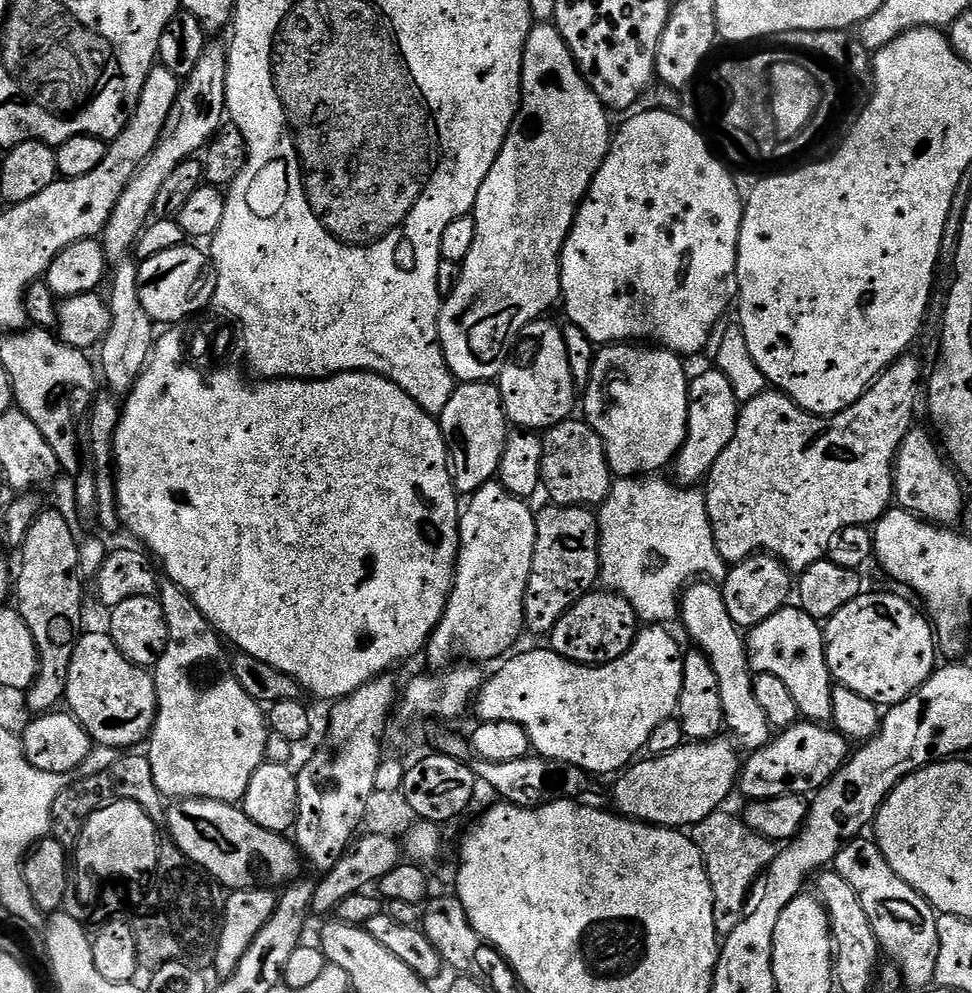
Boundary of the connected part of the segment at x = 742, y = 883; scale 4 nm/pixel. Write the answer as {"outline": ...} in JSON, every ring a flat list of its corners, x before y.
{"outline":[[717,810,702,818,702,822,691,829,690,835,702,854,706,874,710,878,716,919,722,922,725,929,730,929,738,926,745,915,746,905,749,903,748,891,757,887,758,881,771,866,778,848,773,841,767,840,749,824,745,824,739,815,731,816,724,811]]}

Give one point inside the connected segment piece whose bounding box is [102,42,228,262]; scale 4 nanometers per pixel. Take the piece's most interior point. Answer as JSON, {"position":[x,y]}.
{"position":[199,111]}

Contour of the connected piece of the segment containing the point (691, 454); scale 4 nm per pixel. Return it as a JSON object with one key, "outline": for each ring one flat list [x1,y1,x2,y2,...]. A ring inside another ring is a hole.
{"outline":[[717,370,700,372,691,377,688,386,688,433,684,445,676,455,677,483,686,486,696,486,707,477,708,471,718,462,718,454,730,446,730,438,734,438,736,423,740,417,742,404,736,400,734,388,730,386,729,378]]}

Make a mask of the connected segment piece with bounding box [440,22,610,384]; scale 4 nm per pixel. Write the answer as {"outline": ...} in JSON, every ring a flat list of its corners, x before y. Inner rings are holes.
{"outline":[[540,22,531,30,524,43,524,57,522,58,522,78,520,79,520,108,516,112,514,122,506,134,506,142,502,142,502,150,498,158,494,158,494,166,490,166,490,174,486,174,486,182,478,190,478,198,474,215,476,218,476,229,474,230,474,246,470,246,470,254,466,254,464,263,459,265,458,272,460,277,456,280,456,285,452,288,452,293,447,293,440,310,440,345,446,358,446,366,452,371,453,377,457,381,469,384,470,382,492,382,499,377,504,369,504,363,508,361,510,349,514,341,519,337,520,331,527,324,532,324,545,315,544,312,552,303,560,300,560,252,564,248,566,238,572,229,572,223,576,217,576,211,580,208,580,203,584,201,584,196,588,192,588,187,592,185,594,174,600,169,600,164,606,158,610,143,610,128,608,132,609,109,594,94,594,90,584,80,584,75,580,73,580,68,573,58,572,52,566,46,562,34,556,28,555,23]]}

